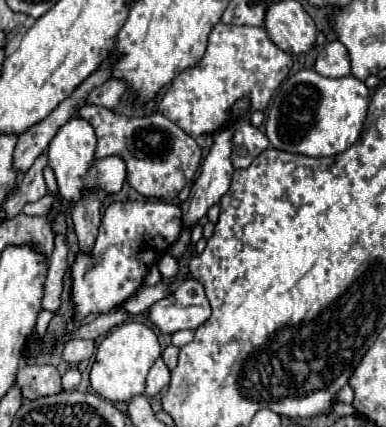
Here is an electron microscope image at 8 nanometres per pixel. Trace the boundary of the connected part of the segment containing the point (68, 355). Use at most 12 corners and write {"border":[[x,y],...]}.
{"border":[[71,340],[63,348],[63,360],[71,366],[89,360],[93,340]]}

